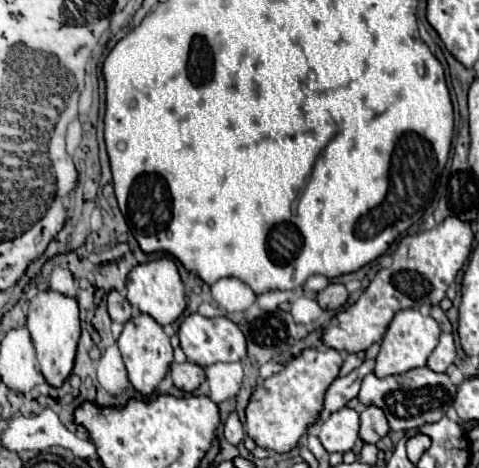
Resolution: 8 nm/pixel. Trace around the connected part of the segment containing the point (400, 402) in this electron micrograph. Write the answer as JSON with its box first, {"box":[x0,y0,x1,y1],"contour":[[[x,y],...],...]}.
{"box":[358,367,456,431],"contour":[[[418,367],[402,375],[390,375],[384,379],[378,379],[374,373],[366,375],[362,381],[358,401],[362,405],[376,405],[384,409],[384,415],[388,419],[390,431],[410,431],[418,429],[426,423],[440,421],[446,411],[450,409],[454,397],[456,397],[456,385],[450,381],[446,373],[436,373],[428,367]]]}

